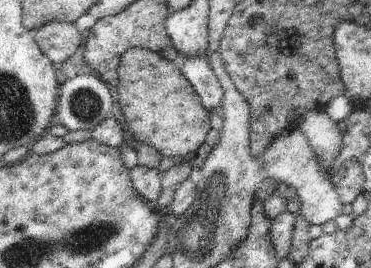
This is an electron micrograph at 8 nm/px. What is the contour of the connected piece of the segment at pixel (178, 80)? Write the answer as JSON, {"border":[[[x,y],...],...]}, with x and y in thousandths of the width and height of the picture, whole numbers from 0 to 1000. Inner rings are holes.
{"border":[[[353,175],[334,194],[318,246],[318,321],[307,351],[332,410],[356,530],[415,545],[439,586],[491,586],[528,563],[563,493],[566,418],[493,284],[480,231],[458,228],[396,175]]]}

